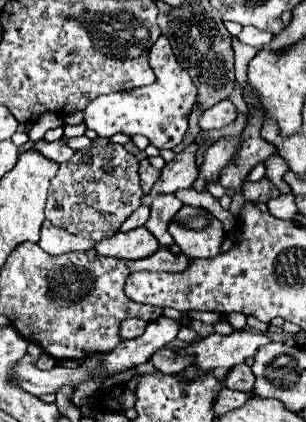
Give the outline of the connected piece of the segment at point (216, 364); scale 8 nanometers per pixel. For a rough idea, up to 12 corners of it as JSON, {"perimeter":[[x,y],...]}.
{"perimeter":[[255,330],[211,334],[179,354],[201,372],[225,378],[273,342]]}

